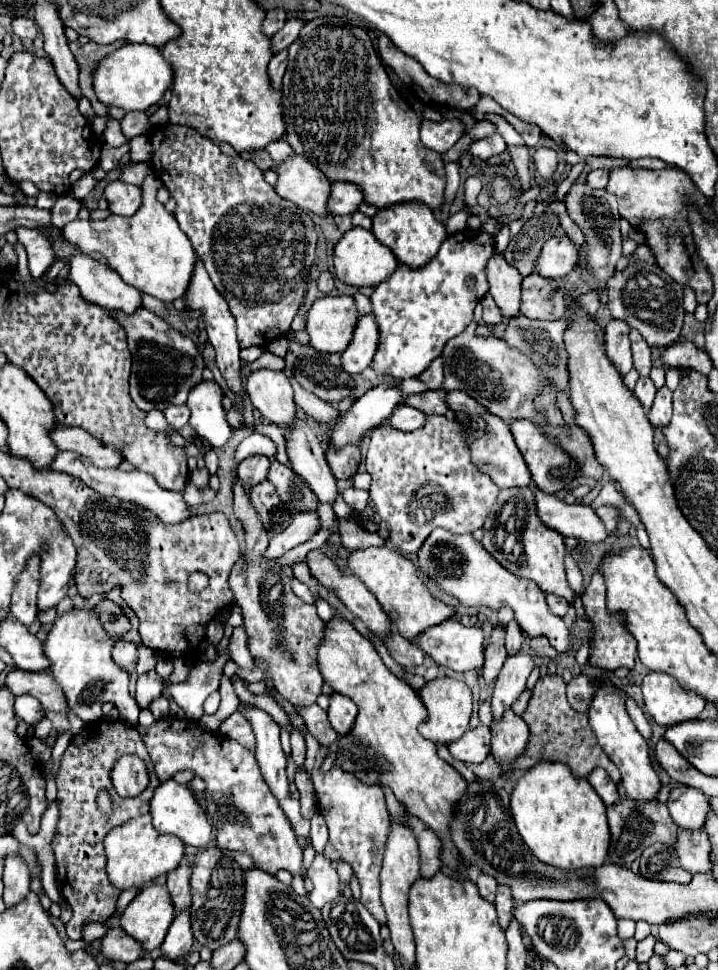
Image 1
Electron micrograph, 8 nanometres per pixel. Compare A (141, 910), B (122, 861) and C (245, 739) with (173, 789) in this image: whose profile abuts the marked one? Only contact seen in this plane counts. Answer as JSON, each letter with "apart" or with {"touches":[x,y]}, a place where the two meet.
{"A":"apart","B":{"touches":[164,832]},"C":"apart"}

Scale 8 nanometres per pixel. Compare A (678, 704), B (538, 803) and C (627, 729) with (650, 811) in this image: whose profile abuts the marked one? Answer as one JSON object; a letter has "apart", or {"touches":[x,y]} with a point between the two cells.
{"A":"apart","B":{"touches":[609,832]},"C":{"touches":[640,802]}}

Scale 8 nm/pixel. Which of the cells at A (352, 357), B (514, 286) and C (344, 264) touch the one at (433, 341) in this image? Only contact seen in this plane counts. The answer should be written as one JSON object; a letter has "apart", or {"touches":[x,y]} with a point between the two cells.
{"A":{"touches":[378,340]},"B":{"touches":[485,272]},"C":{"touches":[387,277]}}

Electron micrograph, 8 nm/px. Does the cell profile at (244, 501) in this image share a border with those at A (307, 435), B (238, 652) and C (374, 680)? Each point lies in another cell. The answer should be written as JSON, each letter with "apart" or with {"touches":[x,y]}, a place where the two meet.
{"A":"apart","B":{"touches":[247,643]},"C":{"touches":[317,655]}}

